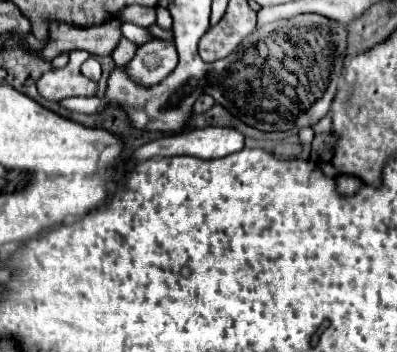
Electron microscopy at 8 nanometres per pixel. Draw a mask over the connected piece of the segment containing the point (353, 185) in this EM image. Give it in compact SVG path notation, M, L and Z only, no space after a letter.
M343 174L343 176L335 178L335 180L337 180L337 192L339 192L341 196L353 196L353 194L357 194L357 192L361 190L361 186L363 186L363 182L361 182L359 178L349 176L349 174Z

